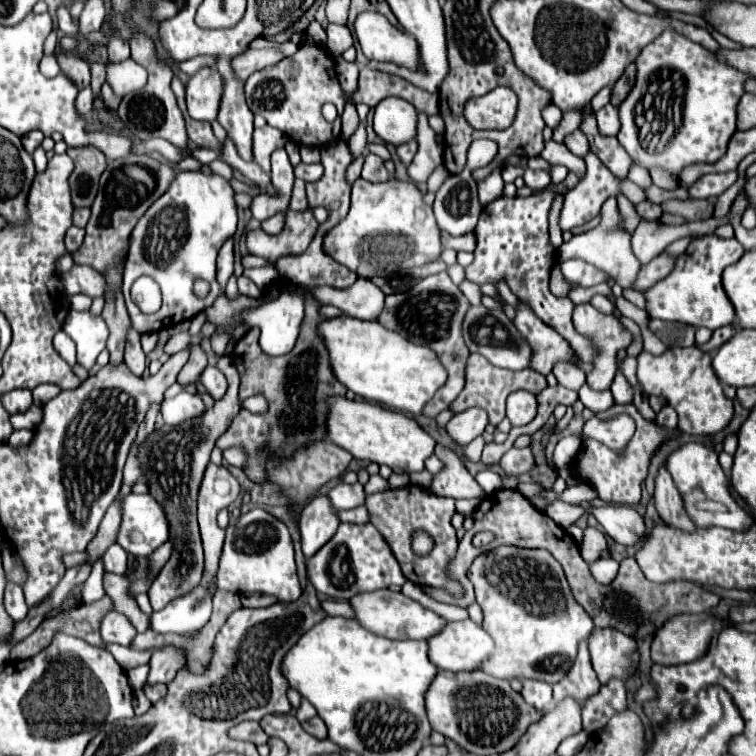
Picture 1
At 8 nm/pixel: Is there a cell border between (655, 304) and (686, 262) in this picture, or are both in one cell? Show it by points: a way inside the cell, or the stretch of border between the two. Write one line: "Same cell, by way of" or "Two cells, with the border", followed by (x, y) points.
Same cell, by way of (671, 281)

